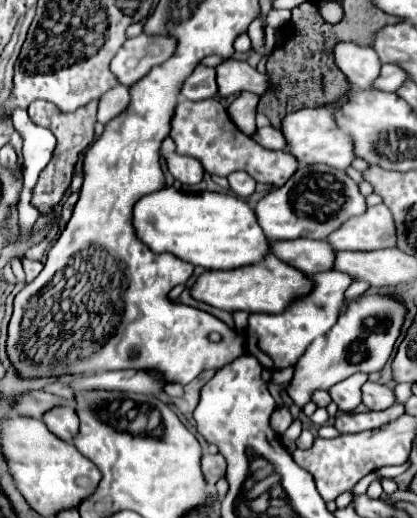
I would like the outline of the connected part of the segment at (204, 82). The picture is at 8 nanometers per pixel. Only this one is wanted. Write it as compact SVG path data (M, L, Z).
M197 66L191 76L185 80L181 94L191 102L201 102L217 96L217 82L215 82L215 68Z

